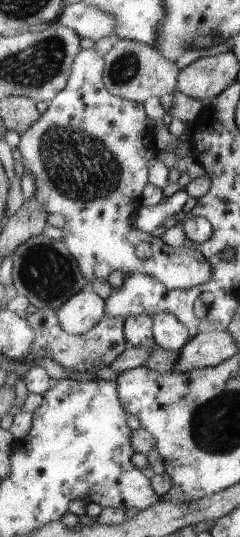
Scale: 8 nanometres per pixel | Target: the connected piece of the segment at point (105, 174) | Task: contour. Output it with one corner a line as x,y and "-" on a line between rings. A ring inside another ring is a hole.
81,49
80,53
74,60
72,71
68,80
68,86
64,88
51,102
45,113
41,118
29,127
27,132
20,134
20,141
18,150
23,158
23,166
25,171
32,172
36,178
36,199
45,205
45,208
51,214
61,214
65,217
66,225
63,228
63,241
71,254
77,259
83,274
86,276
89,284
93,284
96,280
105,280
109,278
115,270
120,270
125,275
131,273
147,273
160,280
164,288
167,289
192,289
196,286
201,286
209,282
212,277
212,264
207,260
207,257
199,252
197,249
185,247
172,247
168,245
161,237
153,237
150,233
144,233
139,227
135,226
132,218
140,209
142,200
144,199
144,190
148,186
150,177
150,168
153,161
157,158
159,150
155,144
155,131
147,124
147,114
145,114
145,106
127,99
115,96
107,87
104,81
104,68
106,67
106,60
104,56
99,54
98,50
-
141,242
149,242
153,246
153,256
151,258
143,258
139,256
137,245

